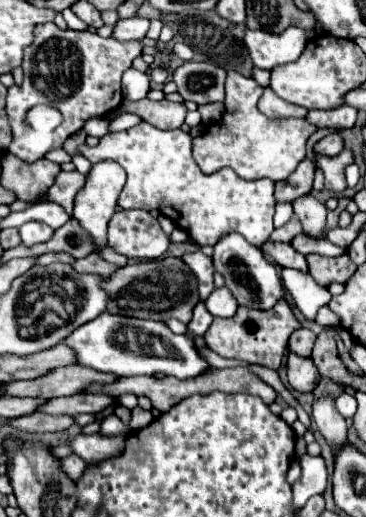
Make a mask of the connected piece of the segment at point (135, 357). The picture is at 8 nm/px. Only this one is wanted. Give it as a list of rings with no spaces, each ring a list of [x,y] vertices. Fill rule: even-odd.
[[[102,312],[92,322],[86,322],[74,330],[66,344],[70,344],[82,366],[98,372],[114,372],[118,376],[174,376],[178,380],[196,378],[210,370],[210,364],[198,354],[194,342],[188,336],[172,334],[162,322],[138,320],[126,316],[114,316]]]

